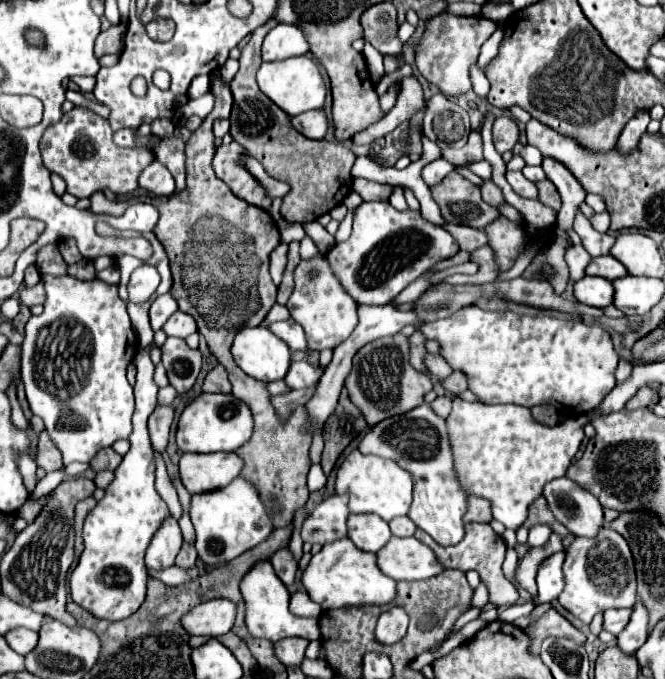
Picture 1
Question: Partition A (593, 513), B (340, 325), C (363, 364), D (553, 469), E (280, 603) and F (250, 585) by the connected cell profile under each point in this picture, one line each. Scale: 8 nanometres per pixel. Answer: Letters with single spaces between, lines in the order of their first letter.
A
B
C
D
E F

